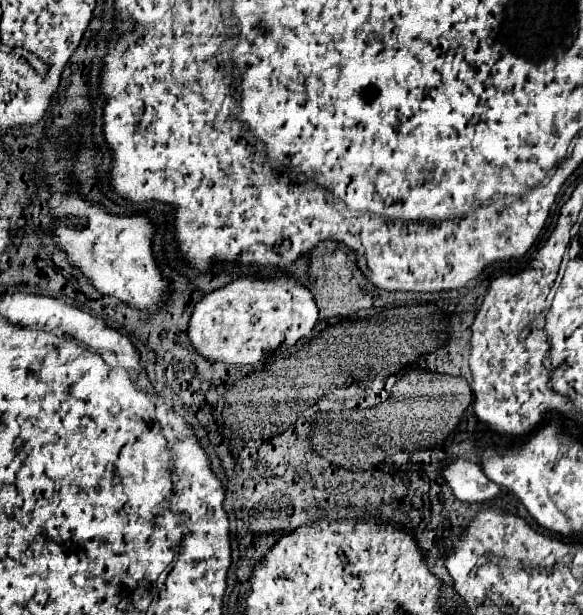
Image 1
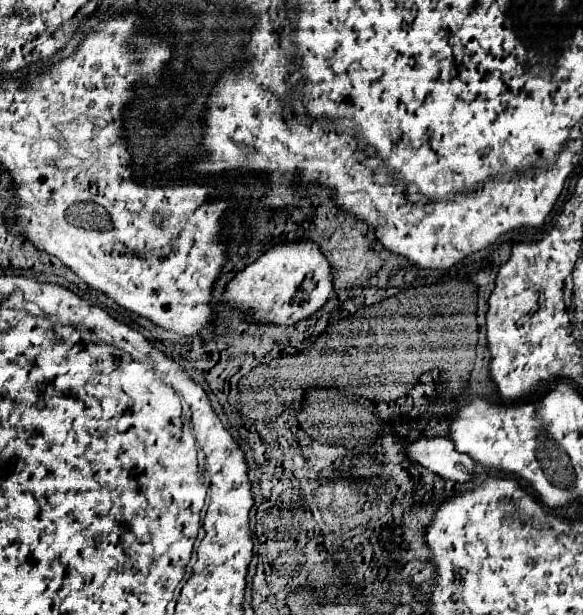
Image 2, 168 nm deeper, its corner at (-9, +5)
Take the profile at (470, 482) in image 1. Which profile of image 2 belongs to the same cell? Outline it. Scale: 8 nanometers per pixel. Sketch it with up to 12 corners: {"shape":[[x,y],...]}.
{"shape":[[419,437],[403,453],[453,481],[469,481],[475,461],[447,437]]}

